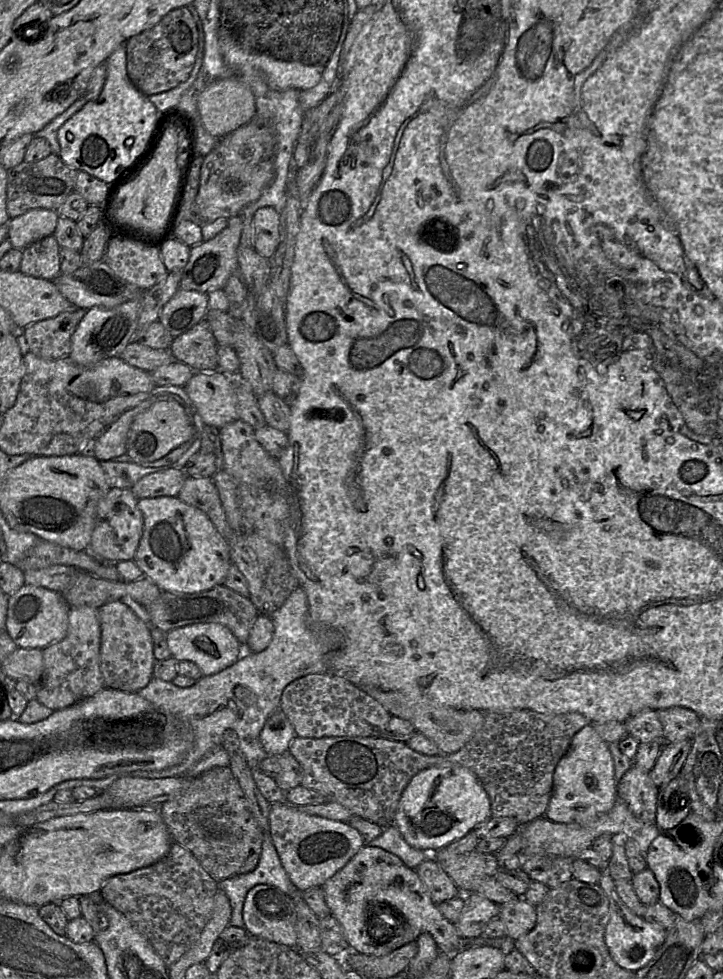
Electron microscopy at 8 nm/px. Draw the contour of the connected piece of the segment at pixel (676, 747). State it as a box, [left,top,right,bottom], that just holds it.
[650,741,691,788]

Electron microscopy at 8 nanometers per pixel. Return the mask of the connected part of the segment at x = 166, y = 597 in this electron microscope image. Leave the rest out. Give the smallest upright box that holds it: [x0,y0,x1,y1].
[145,585,259,652]

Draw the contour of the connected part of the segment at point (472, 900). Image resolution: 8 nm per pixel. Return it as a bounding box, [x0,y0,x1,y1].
[454,893,499,938]

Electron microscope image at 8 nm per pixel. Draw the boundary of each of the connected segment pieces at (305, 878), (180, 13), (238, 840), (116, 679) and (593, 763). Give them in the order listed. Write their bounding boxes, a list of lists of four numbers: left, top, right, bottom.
[[269,801,366,891],[126,7,200,96],[159,766,263,883],[98,600,157,693],[545,723,618,825]]

